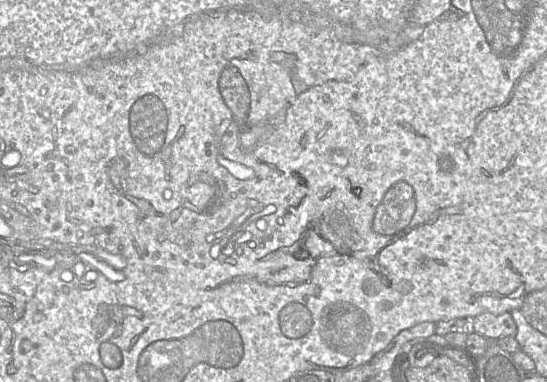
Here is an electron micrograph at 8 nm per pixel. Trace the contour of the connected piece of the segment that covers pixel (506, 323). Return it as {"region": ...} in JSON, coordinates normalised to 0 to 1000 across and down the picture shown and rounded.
{"region":[[[932,817],[912,825],[883,819],[861,835],[857,866],[878,874],[892,890],[910,890],[925,880],[941,882],[945,853]]]}

